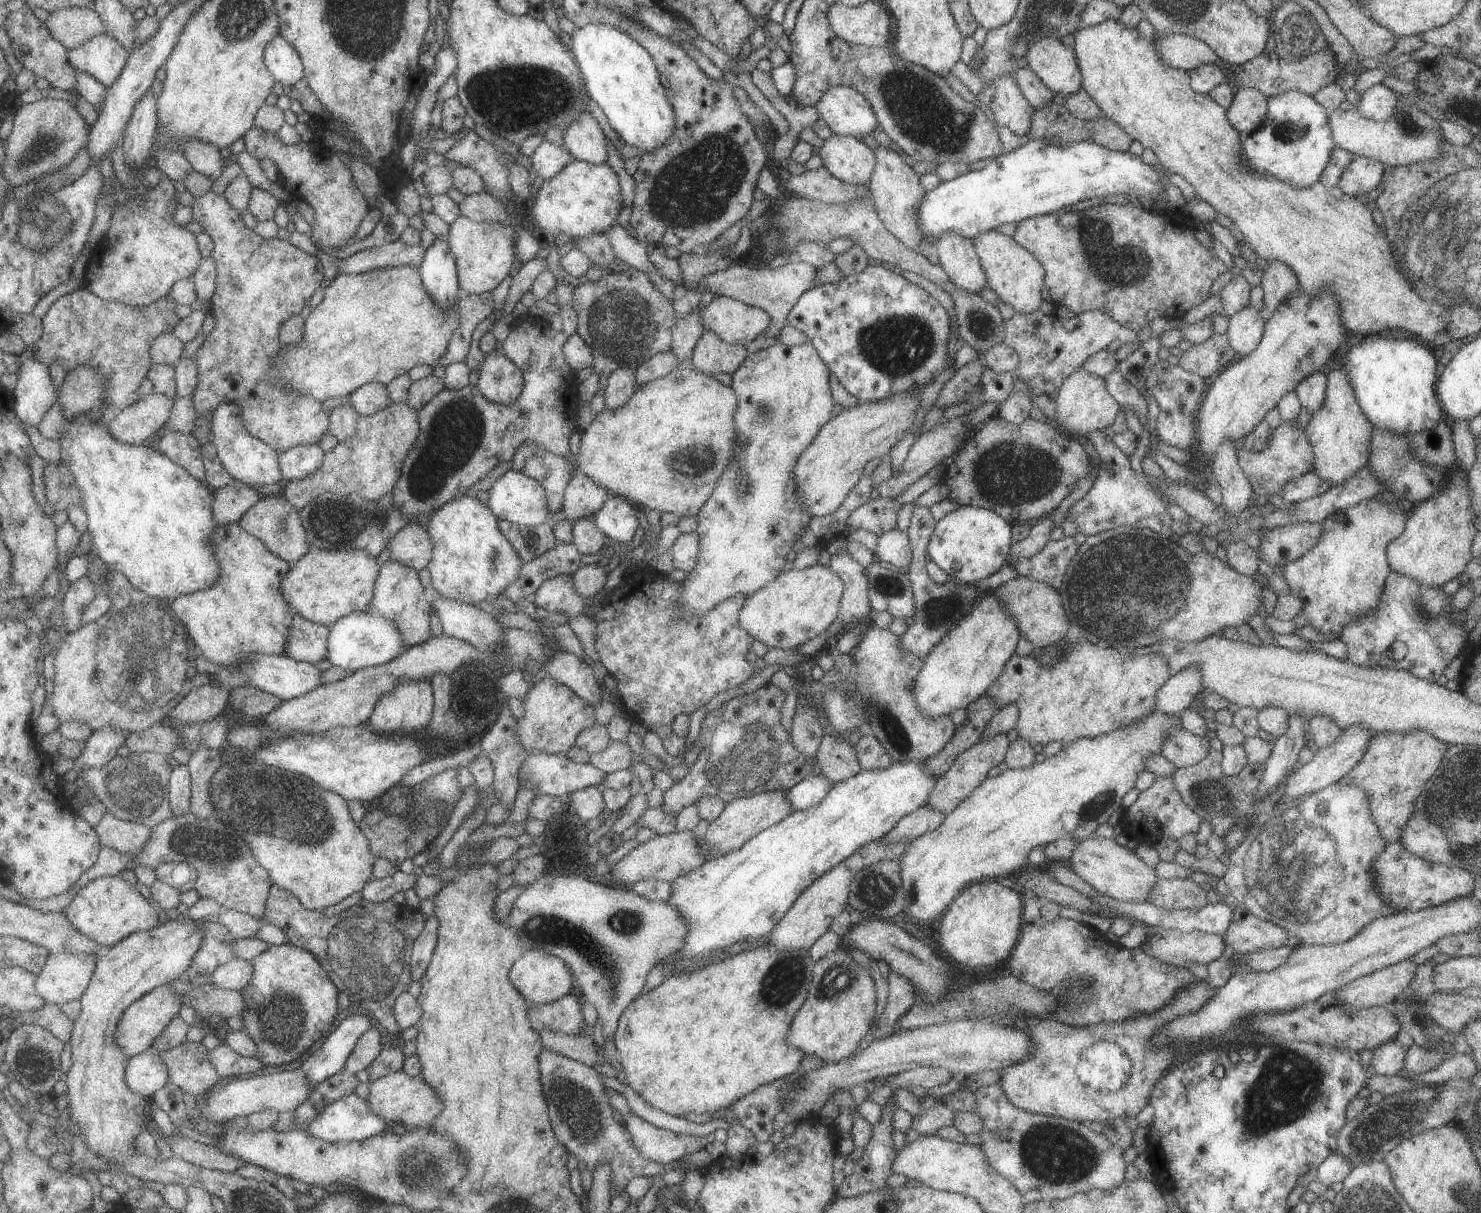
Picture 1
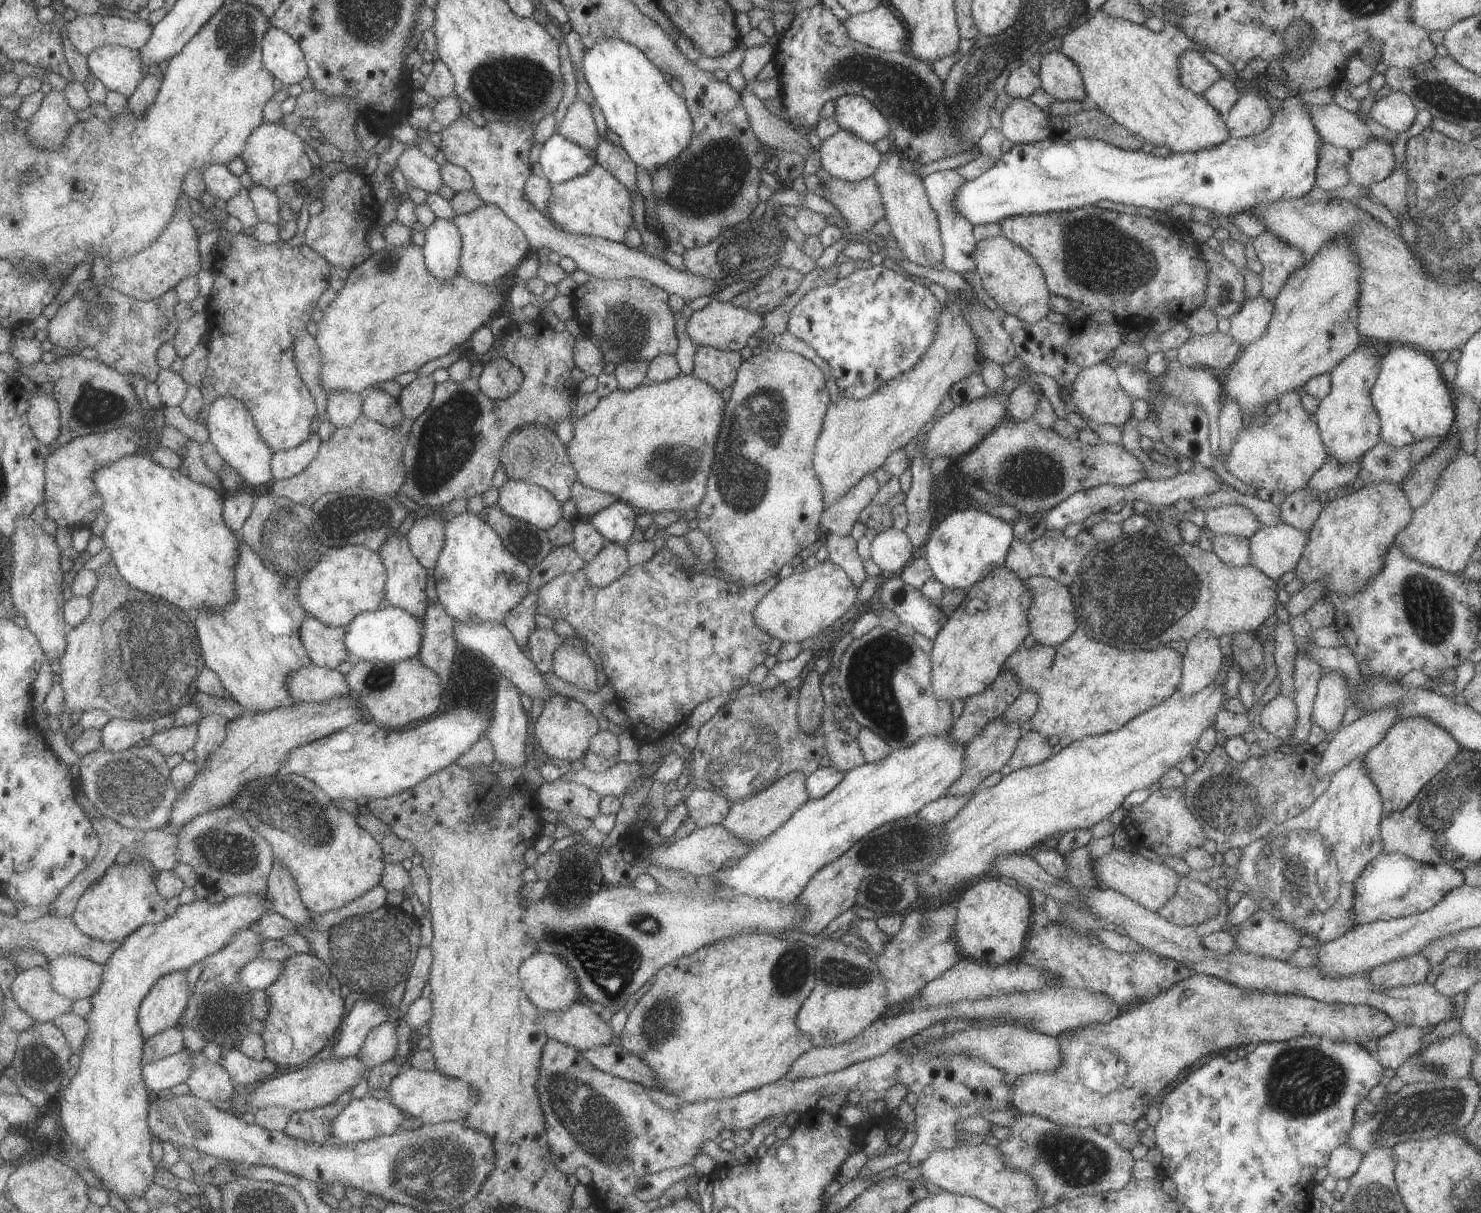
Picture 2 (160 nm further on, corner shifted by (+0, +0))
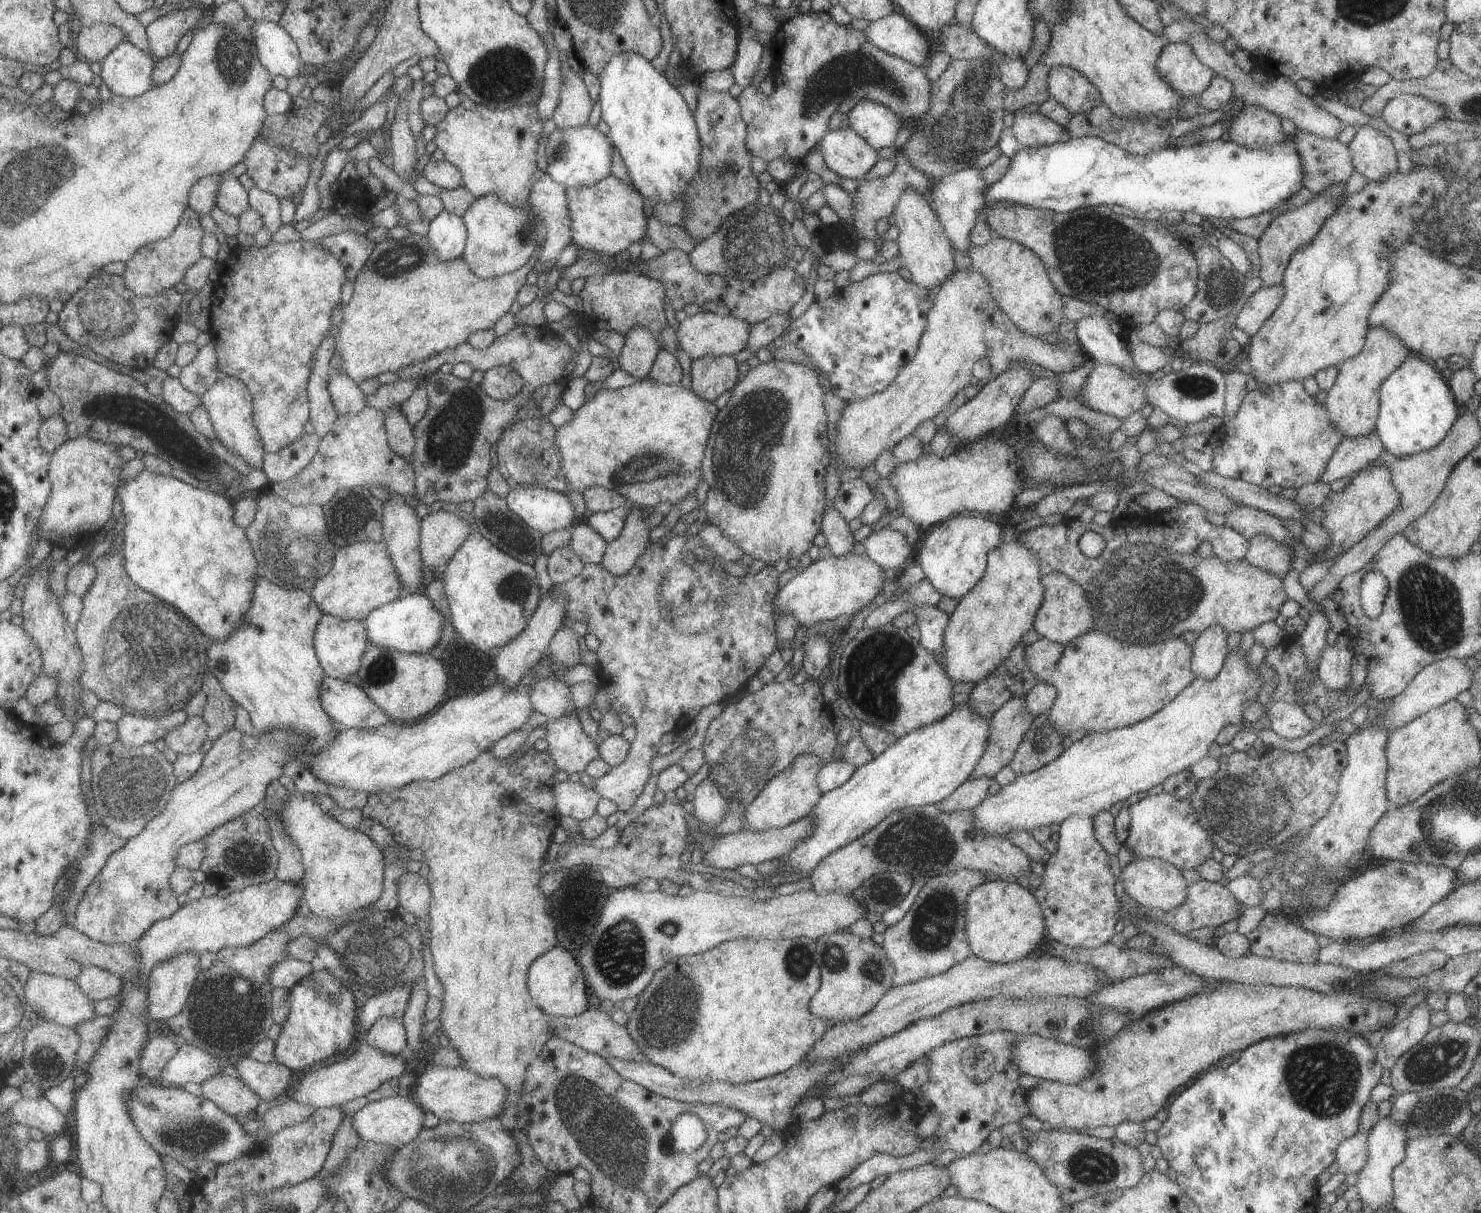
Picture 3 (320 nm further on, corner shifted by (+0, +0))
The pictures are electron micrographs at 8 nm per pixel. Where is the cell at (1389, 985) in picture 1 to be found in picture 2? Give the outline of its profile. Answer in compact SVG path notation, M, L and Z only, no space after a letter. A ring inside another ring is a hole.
M1420 952L1378 965L1368 973L1374 986L1407 987L1426 982L1431 968L1428 959Z

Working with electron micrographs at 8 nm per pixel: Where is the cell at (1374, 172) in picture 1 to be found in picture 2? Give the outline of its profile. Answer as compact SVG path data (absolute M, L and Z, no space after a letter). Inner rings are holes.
M1374 137L1351 151L1348 172L1353 184L1368 188L1390 176L1396 165L1392 144Z

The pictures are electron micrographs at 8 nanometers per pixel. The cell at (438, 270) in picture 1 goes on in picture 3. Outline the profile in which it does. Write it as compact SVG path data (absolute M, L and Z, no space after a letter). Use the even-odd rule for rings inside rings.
M444 209L429 222L427 237L443 261L462 257L467 243L463 217Z

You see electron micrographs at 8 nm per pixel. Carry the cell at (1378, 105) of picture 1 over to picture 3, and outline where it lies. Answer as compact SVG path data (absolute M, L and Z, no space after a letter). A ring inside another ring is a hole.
M1400 95L1393 98L1382 114L1389 127L1408 136L1421 133L1434 122L1448 116L1445 106L1416 95Z

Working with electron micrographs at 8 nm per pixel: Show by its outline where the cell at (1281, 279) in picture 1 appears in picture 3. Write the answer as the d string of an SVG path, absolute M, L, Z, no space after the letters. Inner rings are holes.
M1339 182L1335 185L1324 187L1314 198L1294 210L1278 215L1257 240L1261 258L1261 277L1266 287L1279 285L1283 282L1283 276L1291 259L1300 247L1306 246L1319 233L1324 221L1339 206L1338 199L1346 194L1346 183Z

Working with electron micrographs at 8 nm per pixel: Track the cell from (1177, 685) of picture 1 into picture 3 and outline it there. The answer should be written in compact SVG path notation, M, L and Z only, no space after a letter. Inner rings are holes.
M1220 625L1205 628L1195 639L1191 671L1196 677L1214 678L1223 667L1229 653L1226 639L1228 632Z

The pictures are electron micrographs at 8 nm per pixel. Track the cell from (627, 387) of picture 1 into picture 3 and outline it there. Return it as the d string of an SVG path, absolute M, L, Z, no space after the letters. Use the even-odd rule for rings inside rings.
M634 325L625 334L625 345L617 365L642 380L648 377L661 348L659 340L651 330L644 325Z

